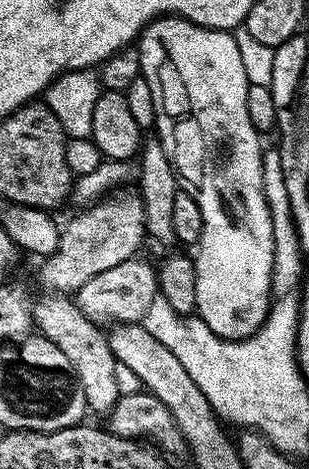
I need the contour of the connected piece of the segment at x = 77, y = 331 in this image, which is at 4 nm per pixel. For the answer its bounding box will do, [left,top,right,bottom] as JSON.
[32,294,121,414]

